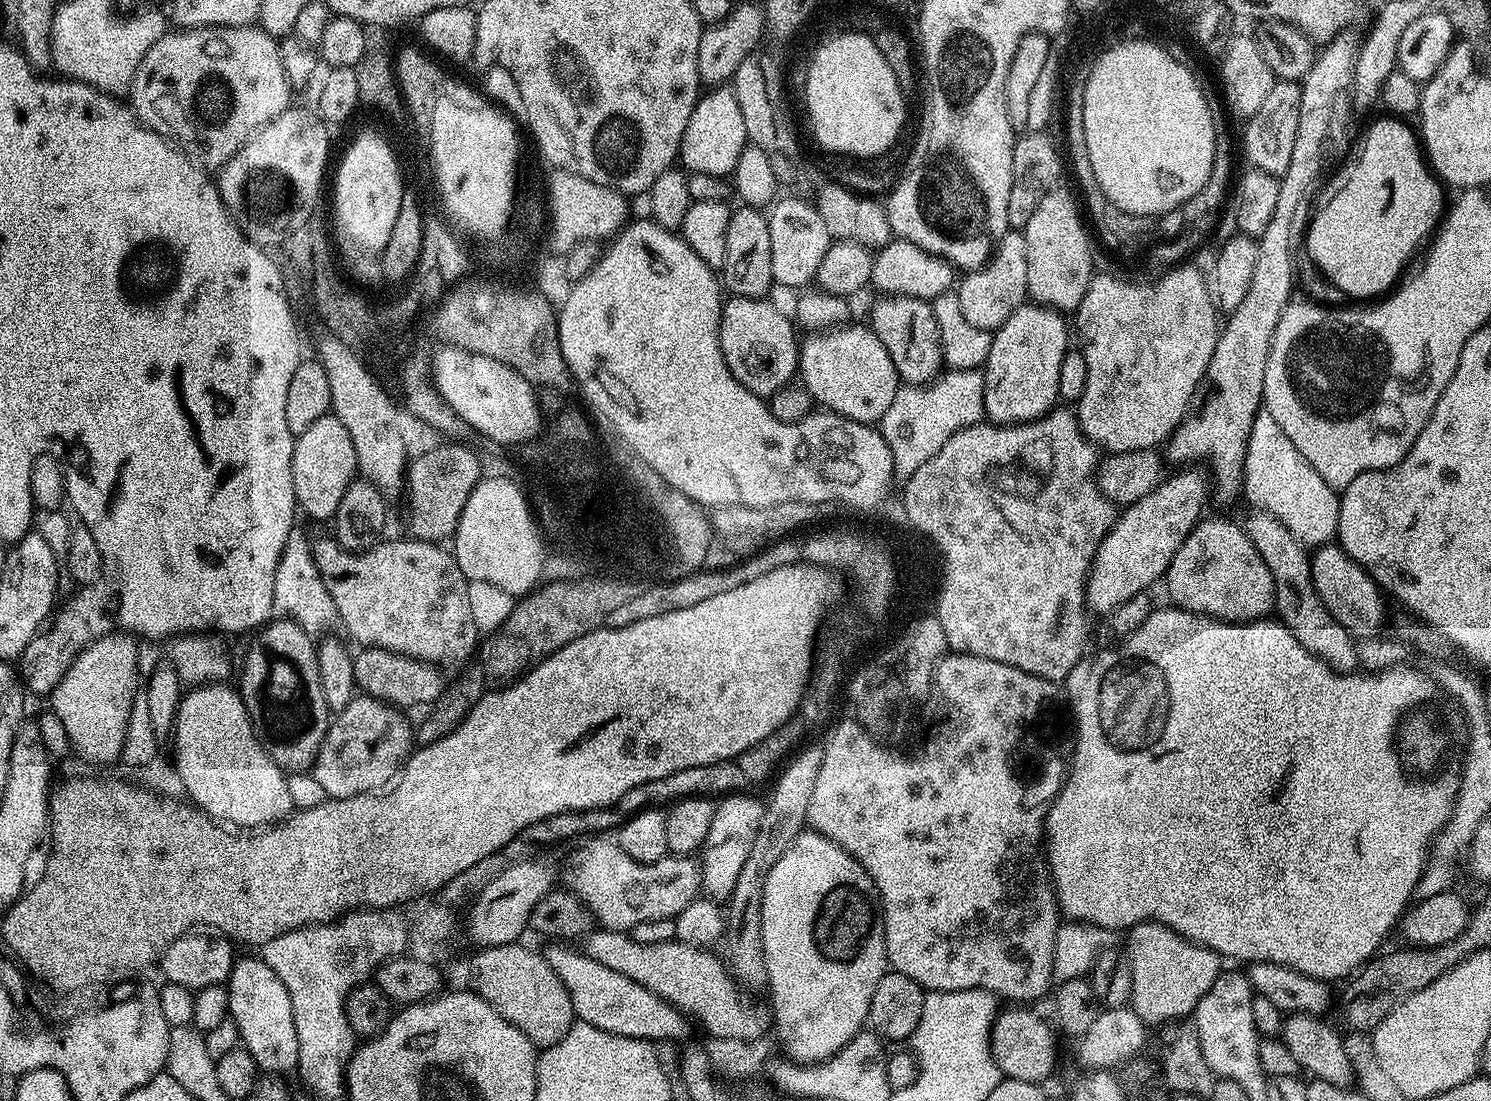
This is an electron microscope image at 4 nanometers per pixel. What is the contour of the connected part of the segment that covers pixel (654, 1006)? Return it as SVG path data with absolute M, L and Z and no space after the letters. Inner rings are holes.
M552 946L552 949L546 952L546 959L554 974L562 978L570 994L572 1010L577 1021L598 1026L598 1030L606 1030L610 1034L649 1042L657 1042L656 1040L684 1042L689 1039L689 1017L670 1002L646 990L646 986L638 986L638 982L618 974L618 970L610 970L607 966L602 966L602 962L594 962L594 958L581 954L577 949L576 953L574 949L564 947L568 946Z

